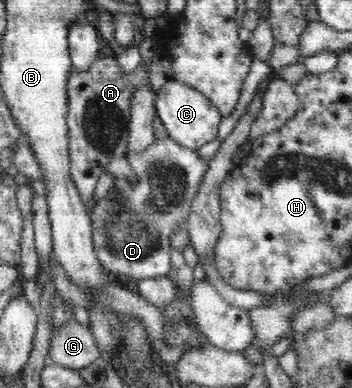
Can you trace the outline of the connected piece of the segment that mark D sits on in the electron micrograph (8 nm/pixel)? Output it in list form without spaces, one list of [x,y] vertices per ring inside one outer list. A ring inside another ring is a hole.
[[[170,137],[155,139],[142,153],[134,153],[127,159],[139,178],[139,185],[132,187],[129,200],[121,202],[114,192],[109,191],[93,209],[90,218],[95,254],[108,273],[125,273],[134,280],[167,275],[171,266],[171,235],[186,223],[195,193],[206,175],[208,162],[198,156],[196,150],[182,147]]]

